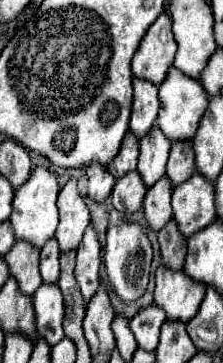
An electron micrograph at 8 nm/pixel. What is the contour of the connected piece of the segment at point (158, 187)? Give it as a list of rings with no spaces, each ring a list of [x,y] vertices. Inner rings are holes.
[[[162,177],[160,181],[156,181],[144,197],[144,213],[146,213],[146,221],[148,225],[158,231],[162,229],[162,225],[166,225],[166,221],[170,221],[172,217],[172,205],[170,205],[170,193],[172,193],[172,185],[168,177]]]

